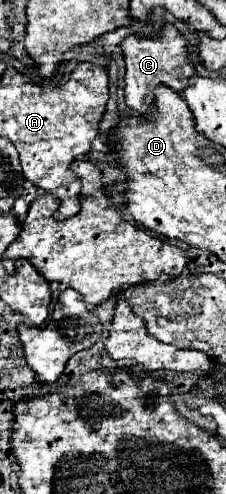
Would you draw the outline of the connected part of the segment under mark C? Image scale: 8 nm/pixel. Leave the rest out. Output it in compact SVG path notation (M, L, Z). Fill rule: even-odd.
M165 25L157 39L151 37L137 37L131 35L123 41L123 53L127 63L127 75L125 75L125 101L131 109L145 115L147 109L155 103L153 91L159 85L167 85L173 91L183 91L191 77L195 75L193 61L189 61L189 41L181 37L181 33L173 25Z

